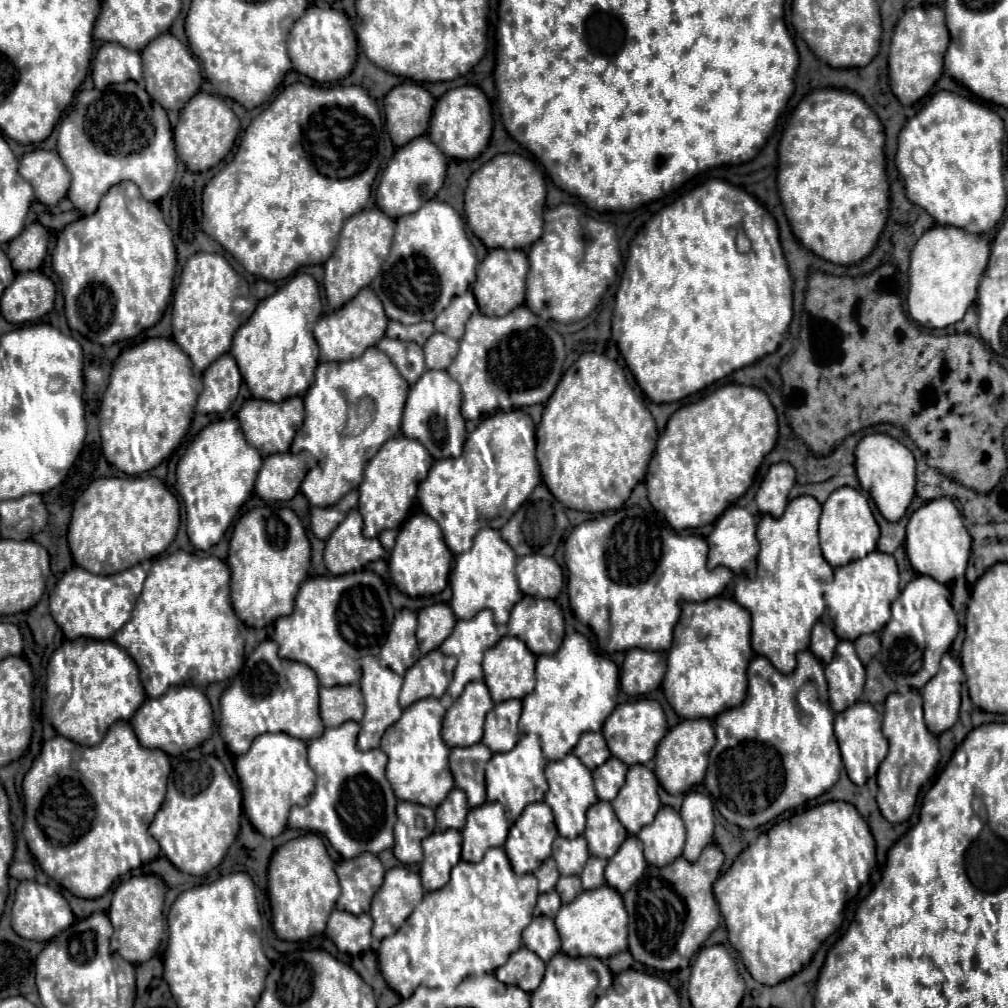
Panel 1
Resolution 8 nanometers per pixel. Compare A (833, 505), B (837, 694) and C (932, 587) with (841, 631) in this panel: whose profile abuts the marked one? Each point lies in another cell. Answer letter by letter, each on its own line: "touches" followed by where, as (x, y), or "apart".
A: touches (854, 560)
B: touches (847, 640)
C: touches (890, 611)

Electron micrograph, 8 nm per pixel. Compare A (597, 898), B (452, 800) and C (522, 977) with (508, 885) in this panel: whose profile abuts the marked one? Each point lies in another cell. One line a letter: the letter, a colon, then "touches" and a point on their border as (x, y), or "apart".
A: apart
B: apart
C: touches (507, 958)

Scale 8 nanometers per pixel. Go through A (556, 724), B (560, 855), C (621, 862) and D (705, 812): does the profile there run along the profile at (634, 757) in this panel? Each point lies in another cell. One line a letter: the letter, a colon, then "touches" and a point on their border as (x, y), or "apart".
A: touches (608, 716)
B: apart
C: apart
D: apart

